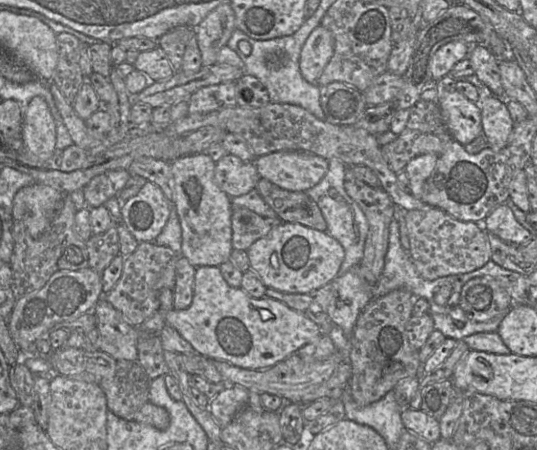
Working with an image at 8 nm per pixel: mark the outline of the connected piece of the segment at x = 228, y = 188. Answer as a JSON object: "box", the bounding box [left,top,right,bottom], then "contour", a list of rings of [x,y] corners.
{"box":[214,154,260,198],"contour":[[[232,154],[216,161],[214,175],[216,184],[230,198],[247,194],[260,178],[253,162]]]}

